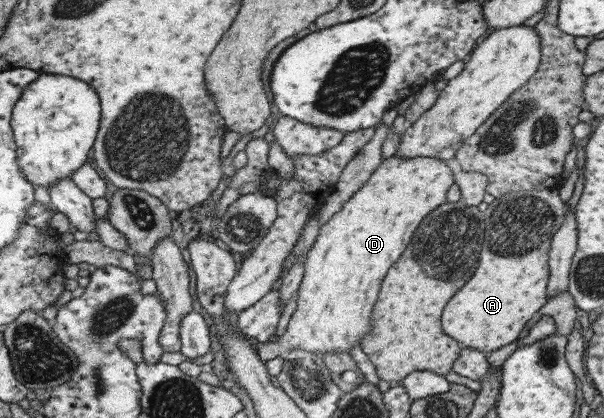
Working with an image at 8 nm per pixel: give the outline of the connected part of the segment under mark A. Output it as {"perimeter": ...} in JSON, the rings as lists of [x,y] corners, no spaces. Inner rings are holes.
{"perimeter":[[[554,235],[544,239],[530,253],[500,257],[490,251],[490,237],[482,245],[480,265],[472,279],[450,299],[442,313],[442,332],[456,340],[463,348],[474,348],[489,354],[516,342],[526,323],[546,305],[548,273],[548,249]]]}

